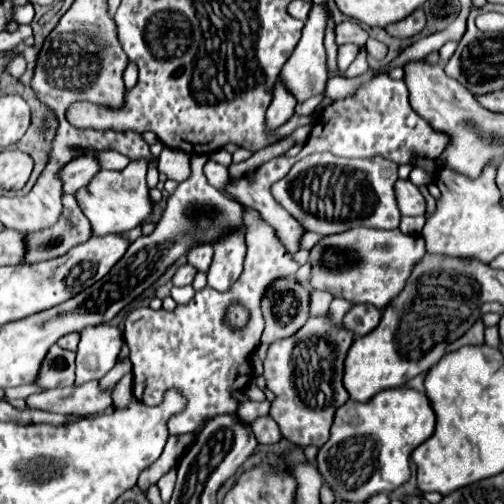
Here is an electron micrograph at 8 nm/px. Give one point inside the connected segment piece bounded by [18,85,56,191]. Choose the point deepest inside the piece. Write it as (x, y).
(38, 137)

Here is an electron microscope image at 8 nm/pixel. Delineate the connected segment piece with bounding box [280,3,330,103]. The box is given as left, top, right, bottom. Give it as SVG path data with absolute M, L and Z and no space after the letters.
M312 5L310 15L304 23L302 29L302 37L294 49L294 53L290 55L290 59L286 61L286 65L280 71L280 81L284 83L284 87L296 97L298 103L314 97L314 95L324 95L326 89L326 81L328 81L328 73L326 73L326 51L324 51L324 31L330 19L330 11L328 5Z

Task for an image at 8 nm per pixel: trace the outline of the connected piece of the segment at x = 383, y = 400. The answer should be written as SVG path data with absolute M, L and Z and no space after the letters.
M408 387L382 391L366 403L350 399L336 411L330 439L318 449L318 471L342 501L366 503L378 493L392 493L408 483L410 455L434 433L434 423L428 397Z

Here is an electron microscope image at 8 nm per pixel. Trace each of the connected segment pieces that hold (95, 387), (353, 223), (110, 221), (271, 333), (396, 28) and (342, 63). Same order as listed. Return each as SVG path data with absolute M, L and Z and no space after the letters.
M88 381L84 385L58 387L52 391L36 393L28 397L30 407L44 407L44 411L60 411L60 413L82 413L94 415L112 407L114 389L102 389L98 381Z
M314 153L300 159L284 179L272 185L274 199L290 213L304 231L332 235L354 227L396 229L400 211L396 207L392 183L398 179L398 165L384 157L346 159L332 153Z
M136 161L130 163L122 171L98 171L92 181L76 191L76 201L86 219L90 221L92 235L122 235L136 225L140 225L152 211L152 201L148 197L148 187L146 187L146 163Z
M278 279L270 289L268 295L264 297L262 305L266 329L262 333L262 343L272 345L274 341L292 337L308 319L308 289L298 285L294 279Z
M416 9L412 15L408 15L406 19L398 21L398 23L392 23L386 27L386 33L392 35L392 37L398 37L398 39L406 39L406 37L414 37L416 33L422 31L426 19L424 19L424 11L422 9Z
M340 45L338 47L338 71L340 71L340 75L346 73L348 65L354 61L356 55L358 55L358 45Z

